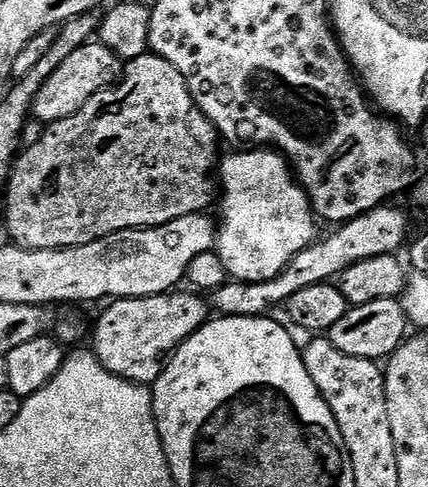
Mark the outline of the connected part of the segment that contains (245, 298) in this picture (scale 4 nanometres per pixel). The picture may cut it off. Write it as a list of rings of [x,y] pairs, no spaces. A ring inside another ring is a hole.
[[[380,206],[374,208],[372,212],[366,212],[363,216],[358,216],[355,220],[349,220],[346,224],[336,227],[332,236],[316,239],[305,250],[301,250],[301,254],[297,254],[289,262],[289,266],[285,266],[285,270],[281,270],[281,274],[277,274],[277,278],[269,278],[269,282],[253,282],[247,284],[243,280],[231,280],[223,284],[213,294],[213,308],[219,316],[236,316],[237,318],[249,318],[250,316],[267,316],[270,308],[286,305],[289,298],[293,298],[293,294],[297,294],[297,290],[305,290],[305,286],[317,286],[334,281],[342,276],[343,271],[349,266],[353,266],[357,262],[365,262],[369,258],[377,258],[378,256],[389,256],[398,253],[399,247],[403,243],[406,245],[407,231],[411,228],[411,220],[399,208],[387,208],[391,206]]]

